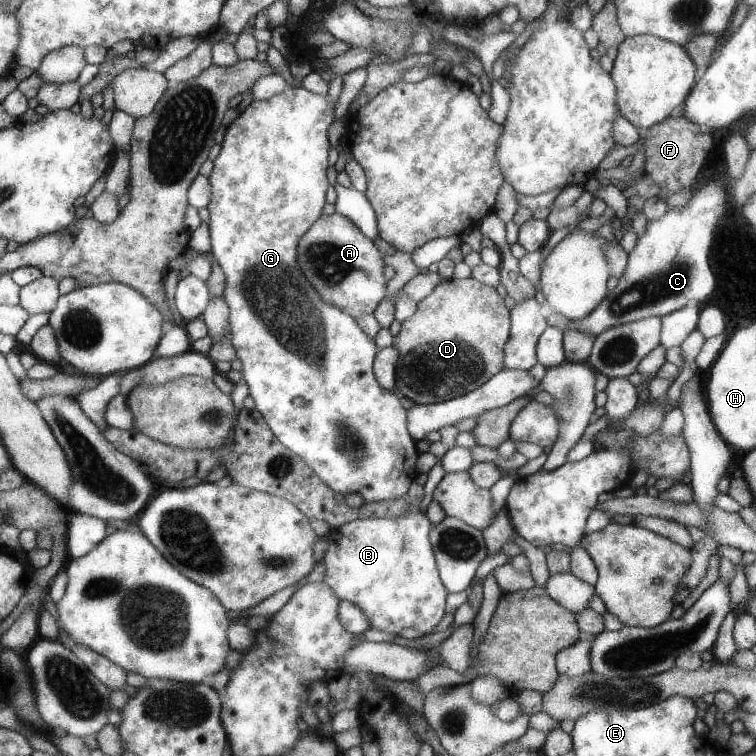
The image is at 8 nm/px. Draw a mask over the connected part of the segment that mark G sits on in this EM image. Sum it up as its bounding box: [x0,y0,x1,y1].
[208,86,418,503]

